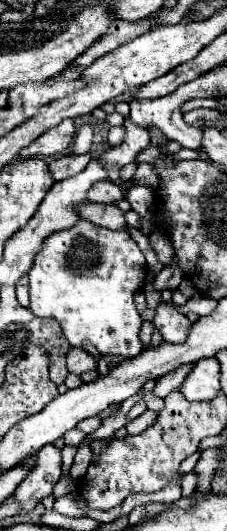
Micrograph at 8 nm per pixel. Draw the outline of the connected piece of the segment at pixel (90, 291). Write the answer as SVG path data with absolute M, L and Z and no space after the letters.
M80 219L76 227L68 231L58 231L48 237L44 243L44 251L40 251L34 259L34 267L30 269L30 309L38 317L52 317L60 323L64 337L72 347L82 347L84 343L92 343L100 355L104 357L124 357L132 359L142 353L144 345L138 337L142 327L142 317L136 311L134 295L144 287L146 281L146 261L136 241L126 231L112 231L98 227L86 219Z

